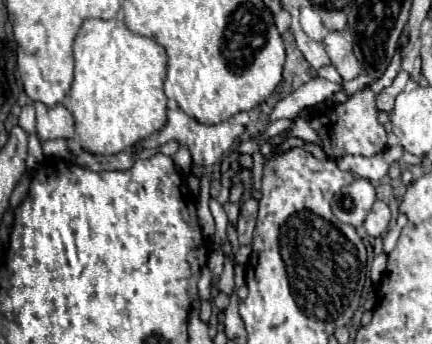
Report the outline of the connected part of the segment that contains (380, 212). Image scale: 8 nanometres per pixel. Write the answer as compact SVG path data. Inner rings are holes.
M376 200L374 208L368 212L368 216L364 220L366 232L370 236L380 236L380 234L386 232L388 222L390 222L390 208L382 200Z

